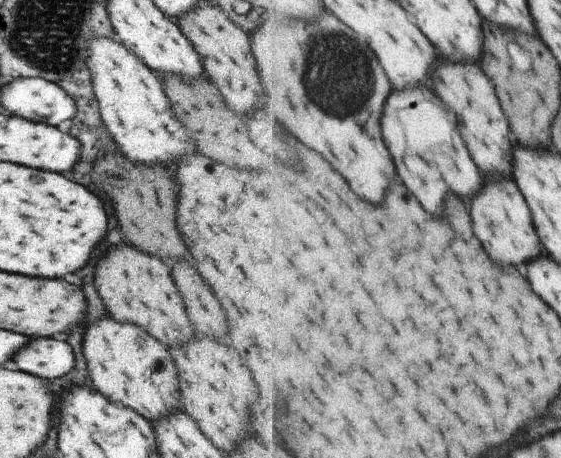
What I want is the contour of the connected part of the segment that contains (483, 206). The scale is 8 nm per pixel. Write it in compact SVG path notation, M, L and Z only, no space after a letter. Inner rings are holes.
M502 181L502 183L490 183L480 197L474 197L474 221L476 221L476 235L482 239L486 251L494 259L496 265L506 267L506 265L522 265L538 259L544 251L544 245L538 229L534 225L534 215L532 209L520 191L516 181Z

